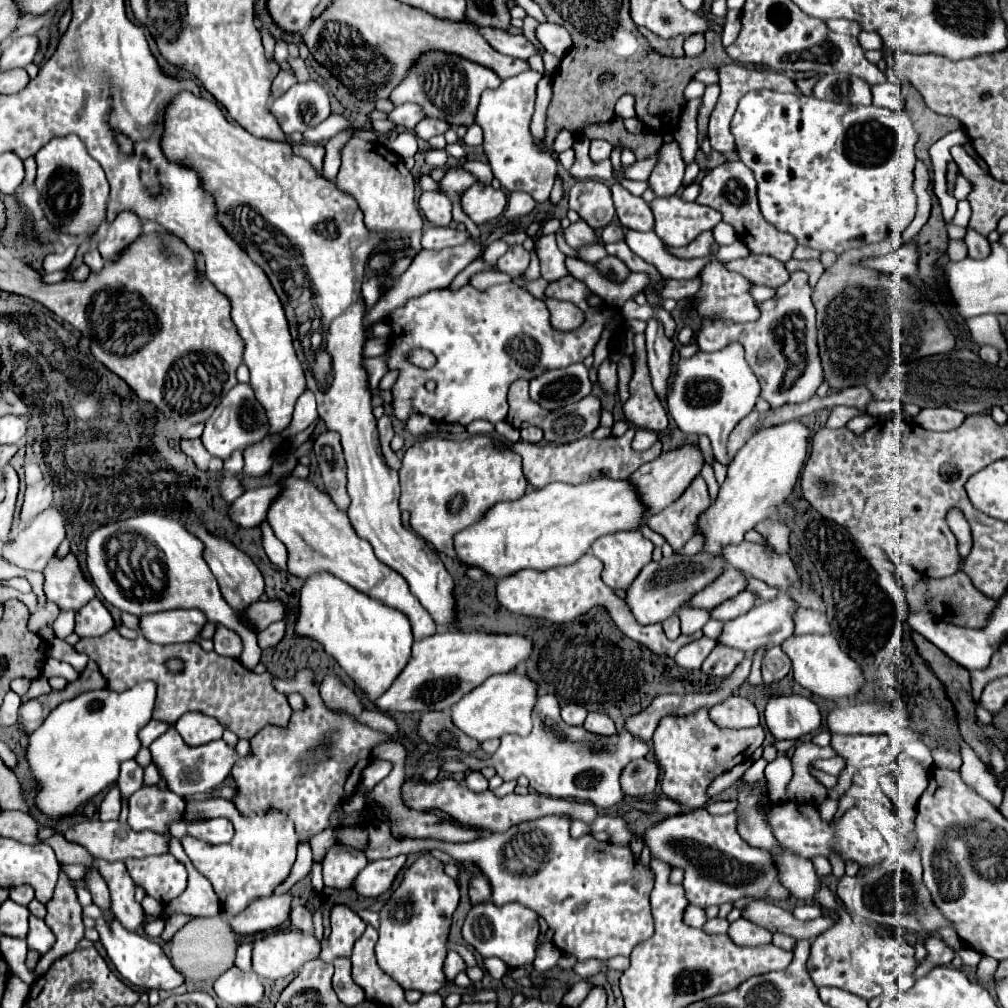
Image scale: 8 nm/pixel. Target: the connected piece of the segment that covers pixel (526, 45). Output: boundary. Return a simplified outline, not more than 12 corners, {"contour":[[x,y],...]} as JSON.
{"contour":[[481,28],[485,40],[511,58],[531,58],[539,48],[523,34]]}

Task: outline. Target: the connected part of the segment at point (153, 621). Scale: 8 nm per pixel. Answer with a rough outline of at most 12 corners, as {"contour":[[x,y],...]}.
{"contour":[[201,610],[141,616],[155,644],[195,642],[207,624]]}

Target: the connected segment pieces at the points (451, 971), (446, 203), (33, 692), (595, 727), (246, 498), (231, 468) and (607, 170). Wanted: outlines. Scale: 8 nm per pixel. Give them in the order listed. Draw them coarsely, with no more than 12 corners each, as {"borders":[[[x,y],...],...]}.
{"borders":[[[449,950],[443,968],[453,982],[465,962],[455,950]],[[423,192],[419,206],[435,226],[451,224],[451,200]],[[39,676],[31,682],[29,690],[23,694],[21,702],[49,694],[49,686],[45,676]],[[589,712],[585,724],[589,732],[611,736],[615,724],[607,714]],[[279,484],[247,490],[231,504],[243,528],[259,526],[281,492]],[[235,450],[227,458],[225,470],[239,476],[243,470],[243,456]],[[587,138],[575,140],[575,178],[611,180],[611,160],[593,162]]]}

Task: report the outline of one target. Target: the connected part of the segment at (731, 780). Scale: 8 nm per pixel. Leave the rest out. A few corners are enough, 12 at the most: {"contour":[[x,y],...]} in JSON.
{"contour":[[753,762],[737,764],[719,774],[709,786],[709,796],[723,792],[743,776]]}

